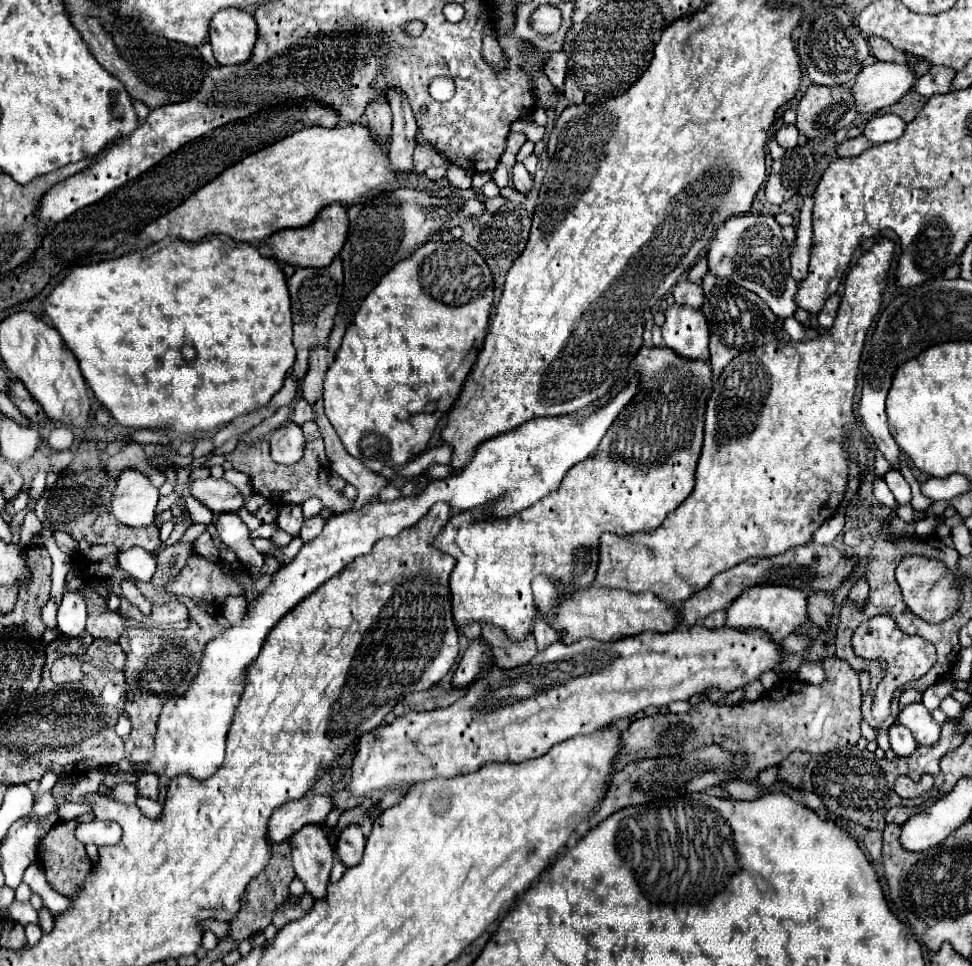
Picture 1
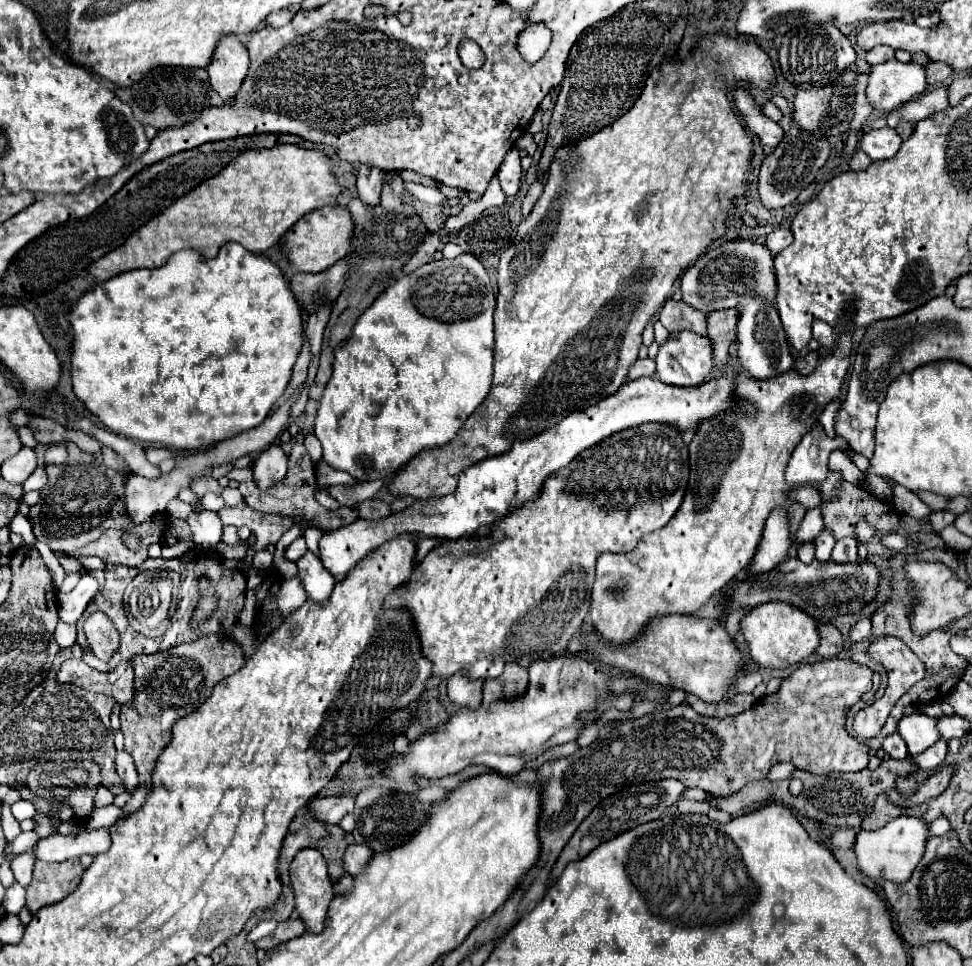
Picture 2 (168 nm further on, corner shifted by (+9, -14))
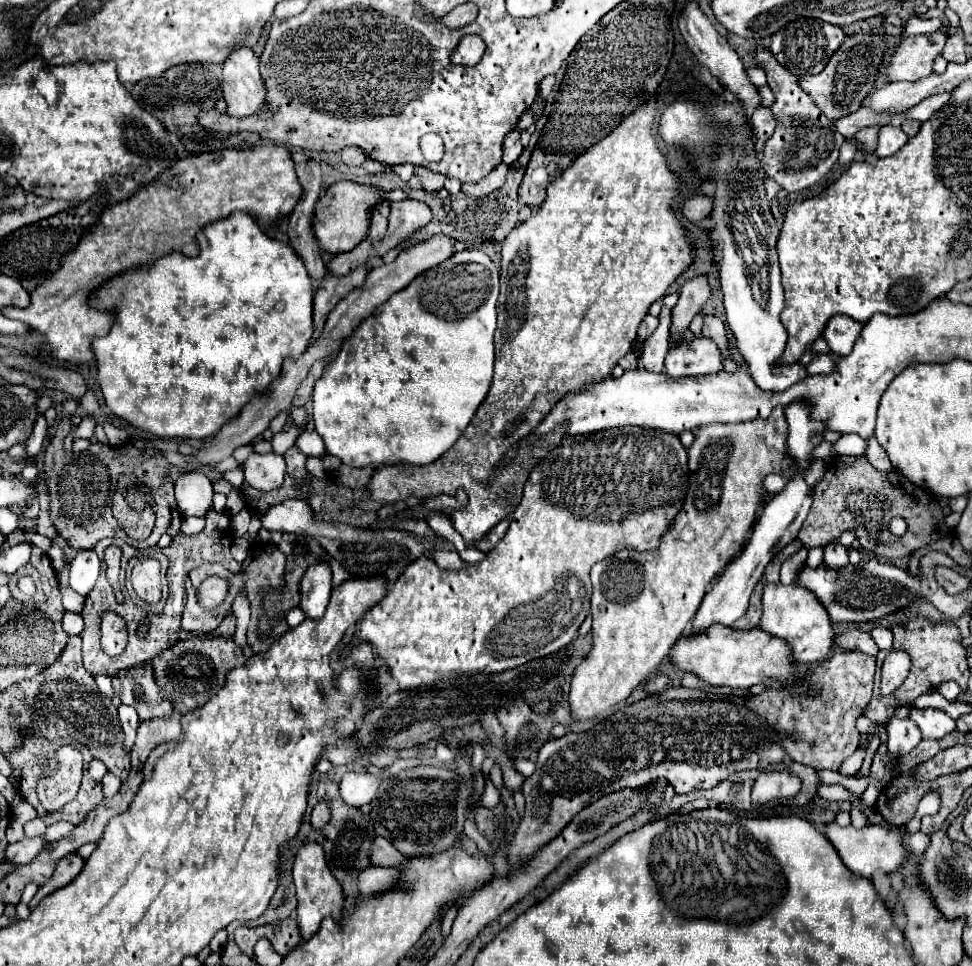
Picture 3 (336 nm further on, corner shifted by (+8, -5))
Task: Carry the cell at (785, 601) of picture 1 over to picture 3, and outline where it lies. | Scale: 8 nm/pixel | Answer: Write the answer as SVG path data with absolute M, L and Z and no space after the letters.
M768 583L764 587L762 605L764 605L764 611L760 619L760 629L780 639L786 639L792 647L796 663L814 663L814 661L828 659L834 647L836 635L834 635L834 629L832 629L832 623L830 623L830 617L824 605L818 601L818 597L812 591L800 585Z

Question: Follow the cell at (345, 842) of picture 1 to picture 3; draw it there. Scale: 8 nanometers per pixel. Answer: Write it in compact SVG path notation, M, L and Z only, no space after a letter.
M378 837L372 847L372 863L382 867L400 867L408 863L408 857L402 855L388 839Z

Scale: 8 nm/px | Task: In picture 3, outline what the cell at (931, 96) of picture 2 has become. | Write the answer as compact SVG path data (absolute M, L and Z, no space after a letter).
M858 109L856 113L850 113L846 117L840 117L836 121L832 121L832 125L838 129L838 133L842 133L846 139L852 139L856 131L870 127L870 125L886 125L892 117L876 117L876 113L868 113L868 109Z

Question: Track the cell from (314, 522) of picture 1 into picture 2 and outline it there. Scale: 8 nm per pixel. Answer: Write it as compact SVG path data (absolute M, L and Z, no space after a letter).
M309 550L297 560L297 568L299 578L303 580L303 586L307 590L307 598L325 604L333 590L335 578L331 578L331 574L327 574L323 566L319 566L319 558Z

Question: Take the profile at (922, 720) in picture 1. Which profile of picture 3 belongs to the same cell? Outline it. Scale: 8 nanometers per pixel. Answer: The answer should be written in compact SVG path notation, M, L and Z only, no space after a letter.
M912 709L910 719L922 729L924 739L942 739L956 729L956 721L942 709Z

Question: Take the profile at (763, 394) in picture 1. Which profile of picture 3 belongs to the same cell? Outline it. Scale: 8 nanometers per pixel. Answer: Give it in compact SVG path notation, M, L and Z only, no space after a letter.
M776 407L768 419L746 423L704 425L688 449L690 487L682 511L678 513L672 529L662 537L656 551L620 551L590 569L592 579L592 635L594 647L588 657L576 667L570 683L570 715L574 721L590 721L606 715L614 705L626 701L636 687L644 685L658 665L668 657L670 647L680 639L692 621L710 581L720 575L730 559L744 545L746 535L756 519L760 495L764 493L762 479L768 473L780 473L786 457L788 425L784 409Z

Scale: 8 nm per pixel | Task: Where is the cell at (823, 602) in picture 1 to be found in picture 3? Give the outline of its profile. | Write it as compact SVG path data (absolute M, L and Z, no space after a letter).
M850 627L842 635L838 635L836 645L842 647L842 649L848 649L848 651L856 649L856 651L862 651L866 655L876 655L878 653L878 645L870 637L870 633L862 631L862 629L856 629L856 627Z

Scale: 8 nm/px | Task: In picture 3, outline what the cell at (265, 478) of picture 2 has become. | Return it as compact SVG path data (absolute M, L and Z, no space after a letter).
M252 453L244 461L242 467L244 467L246 483L260 491L278 489L284 481L284 473L286 473L284 457L276 455L276 453L266 453L266 455Z

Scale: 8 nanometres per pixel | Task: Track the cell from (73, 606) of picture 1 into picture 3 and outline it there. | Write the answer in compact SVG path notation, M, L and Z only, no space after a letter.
M94 549L80 551L70 563L70 587L80 595L88 595L100 575L100 559Z

